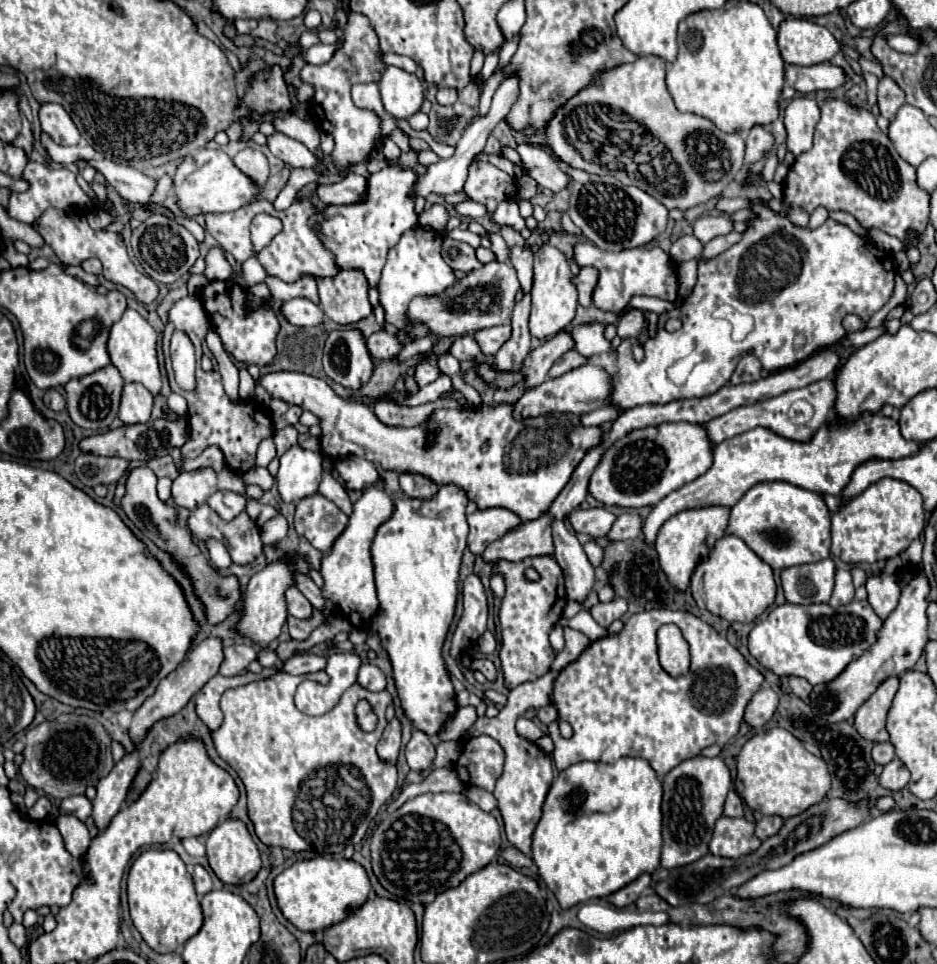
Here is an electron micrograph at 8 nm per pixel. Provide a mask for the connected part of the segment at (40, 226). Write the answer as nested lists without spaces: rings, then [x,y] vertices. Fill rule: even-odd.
[[[45,210],[45,214],[33,224],[33,228],[45,238],[45,242],[55,250],[55,254],[59,256],[59,260],[67,266],[79,266],[83,260],[87,258],[99,258],[103,264],[103,276],[115,284],[123,284],[127,286],[139,302],[145,304],[147,298],[157,298],[157,286],[155,282],[141,274],[135,264],[131,262],[125,242],[117,232],[109,232],[109,230],[93,230],[85,216],[77,216],[77,214],[67,214],[63,210]]]

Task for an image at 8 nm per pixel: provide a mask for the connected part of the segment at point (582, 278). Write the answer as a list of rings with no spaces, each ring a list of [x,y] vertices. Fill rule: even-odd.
[[[581,268],[579,276],[573,278],[577,290],[579,290],[579,304],[581,306],[591,306],[593,304],[593,290],[597,286],[597,280],[599,280],[599,270],[597,268]]]

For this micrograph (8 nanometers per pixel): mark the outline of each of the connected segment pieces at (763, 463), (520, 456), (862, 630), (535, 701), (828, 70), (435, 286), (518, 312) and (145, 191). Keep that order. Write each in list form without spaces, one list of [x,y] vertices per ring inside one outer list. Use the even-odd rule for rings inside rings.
[[[863,412],[853,422],[845,422],[837,416],[831,416],[807,442],[783,438],[769,428],[753,428],[717,444],[713,466],[697,480],[685,484],[683,488],[671,492],[665,500],[661,500],[645,518],[643,534],[647,542],[653,542],[663,522],[677,514],[677,510],[701,508],[711,504],[735,506],[751,486],[767,480],[783,480],[811,492],[839,496],[849,484],[851,474],[857,466],[873,458],[899,460],[915,456],[919,448],[919,442],[909,442],[901,436],[897,420],[873,412]]]
[[[273,372],[263,376],[259,384],[273,398],[287,404],[297,404],[319,418],[319,446],[325,458],[337,460],[355,454],[397,474],[421,474],[437,486],[453,484],[465,490],[469,500],[473,500],[479,510],[507,508],[521,520],[537,518],[537,514],[541,514],[541,510],[545,510],[545,506],[549,506],[549,502],[553,502],[553,498],[557,498],[557,494],[565,488],[583,456],[603,442],[601,428],[583,426],[581,416],[577,420],[577,414],[551,412],[545,416],[515,420],[513,404],[481,404],[479,408],[433,412],[437,414],[437,422],[441,422],[441,434],[437,434],[437,446],[433,446],[433,450],[425,450],[425,430],[421,430],[421,426],[385,426],[373,414],[371,406],[337,396],[321,378]],[[483,444],[487,444],[485,452]],[[513,450],[517,450],[517,460],[513,458]]]
[[[853,600],[849,606],[839,606],[833,610],[829,604],[815,604],[817,608],[817,618],[811,618],[807,614],[809,606],[797,606],[797,604],[783,604],[777,606],[769,612],[769,616],[761,622],[757,622],[751,632],[749,632],[749,654],[767,670],[771,670],[777,676],[799,676],[809,680],[811,684],[821,684],[837,678],[841,670],[851,662],[853,658],[859,658],[875,640],[877,640],[877,630],[881,628],[881,618],[873,612],[867,600],[859,602]]]
[[[549,672],[547,676],[541,676],[533,682],[523,682],[521,686],[517,686],[515,690],[509,692],[507,704],[499,710],[499,714],[495,718],[487,718],[487,716],[477,718],[477,722],[463,734],[465,740],[487,734],[503,746],[505,768],[503,768],[501,778],[497,780],[497,788],[495,788],[493,796],[497,798],[497,808],[499,808],[503,824],[505,824],[507,840],[515,848],[519,848],[523,854],[531,854],[533,830],[541,818],[541,808],[543,808],[545,796],[551,788],[551,782],[553,782],[553,764],[551,764],[551,758],[537,744],[521,738],[515,732],[515,720],[527,710],[538,710],[551,704],[551,692],[553,692],[553,682],[555,682],[557,674],[559,672]]]
[[[827,62],[813,66],[785,66],[787,84],[801,94],[817,92],[817,90],[835,90],[845,84],[845,74],[841,68],[831,66]]]
[[[413,226],[407,230],[401,240],[389,250],[387,264],[383,268],[383,276],[379,282],[379,302],[385,310],[385,320],[403,332],[407,332],[409,340],[417,340],[429,334],[427,324],[411,320],[407,316],[407,306],[415,296],[435,296],[445,292],[447,288],[455,286],[459,278],[455,276],[453,268],[441,256],[443,236],[435,230],[425,230],[421,226]]]
[[[525,294],[513,308],[513,334],[509,338],[509,342],[505,342],[505,346],[501,346],[501,350],[495,354],[497,360],[497,370],[499,372],[517,372],[525,360],[525,356],[529,354],[529,328],[527,328],[527,320],[529,320],[529,308],[531,308],[531,296]]]
[[[93,160],[93,162],[81,162],[79,170],[83,170],[85,164],[91,164],[97,172],[101,172],[105,180],[129,202],[145,204],[151,200],[151,194],[155,192],[157,182],[131,166],[117,164],[111,160]]]

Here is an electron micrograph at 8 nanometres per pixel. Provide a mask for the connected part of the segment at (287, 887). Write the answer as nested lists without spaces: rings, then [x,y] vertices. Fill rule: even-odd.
[[[317,856],[297,860],[285,868],[273,880],[273,890],[279,910],[293,926],[299,930],[317,932],[325,930],[325,926],[333,926],[333,922],[341,922],[341,918],[345,918],[345,906],[357,906],[357,902],[365,902],[371,882],[363,866],[353,860]]]

